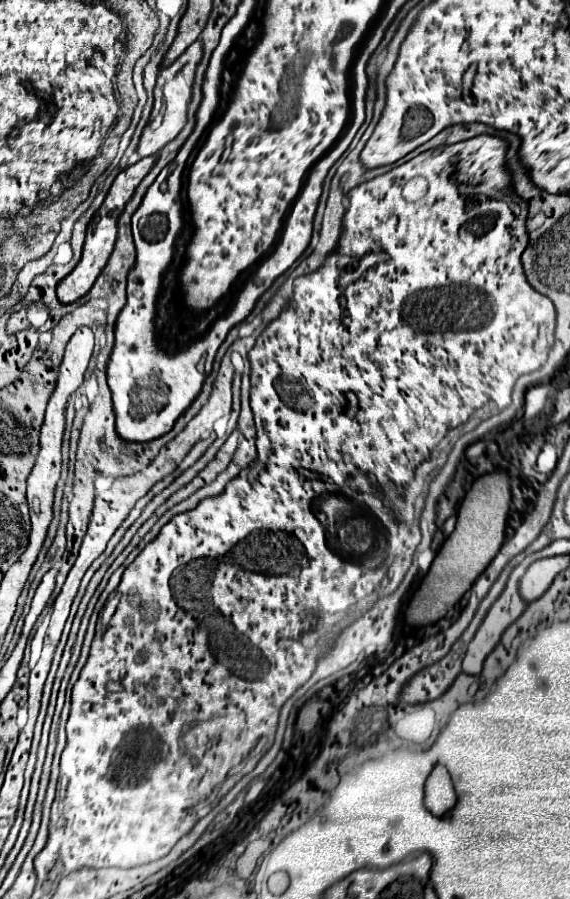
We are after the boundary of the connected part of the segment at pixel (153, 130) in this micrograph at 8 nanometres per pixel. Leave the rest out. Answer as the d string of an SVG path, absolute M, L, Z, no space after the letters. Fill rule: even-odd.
M193 42L169 68L159 72L159 80L155 84L155 102L153 102L153 110L151 110L151 116L149 116L151 124L147 124L147 128L143 130L143 134L139 138L139 146L137 146L139 158L153 156L169 140L173 140L179 134L179 130L185 126L187 104L189 104L189 98L191 98L191 86L193 86L193 78L195 78L195 68L197 68L201 56L203 56L201 42Z

